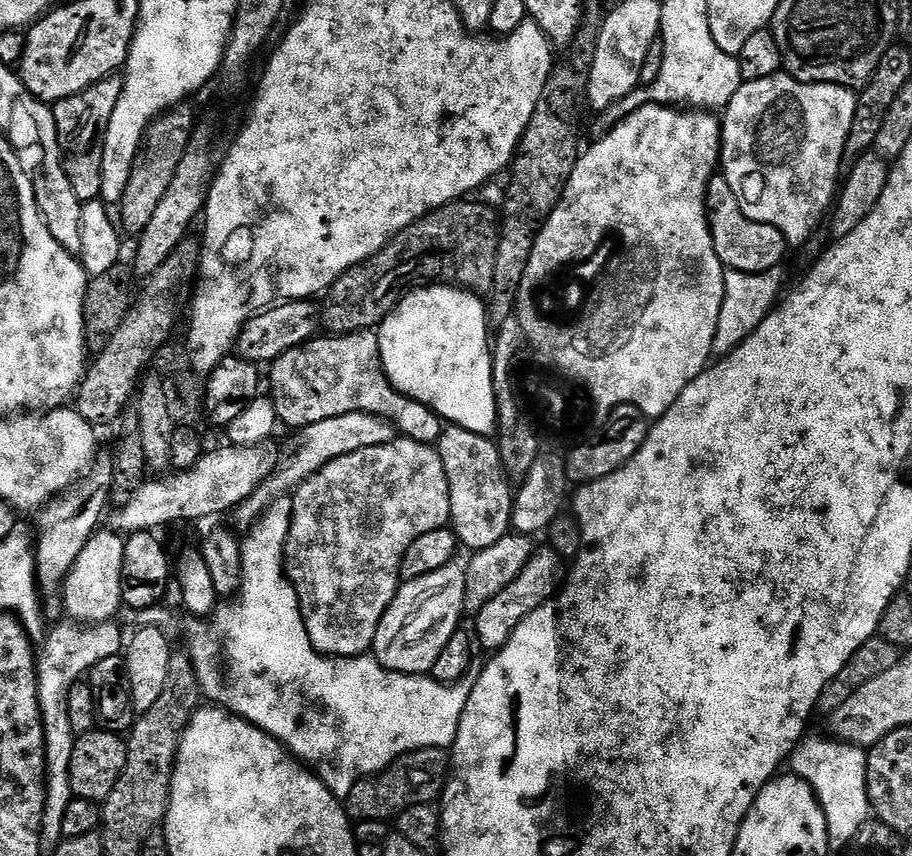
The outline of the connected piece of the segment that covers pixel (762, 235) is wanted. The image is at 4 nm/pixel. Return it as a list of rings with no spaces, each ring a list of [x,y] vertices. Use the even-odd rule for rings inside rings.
[[[718,176],[709,180],[705,204],[708,207],[708,225],[711,230],[714,252],[723,262],[725,269],[742,271],[744,273],[762,273],[779,265],[784,259],[787,243],[778,238],[776,227],[766,223],[756,223],[746,219],[735,201],[724,194],[724,184]]]

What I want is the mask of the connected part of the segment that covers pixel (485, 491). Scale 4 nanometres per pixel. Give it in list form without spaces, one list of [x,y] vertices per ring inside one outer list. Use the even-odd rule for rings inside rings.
[[[448,424],[434,447],[446,476],[447,494],[452,504],[450,512],[506,512],[506,508],[513,508],[511,485],[493,439]]]

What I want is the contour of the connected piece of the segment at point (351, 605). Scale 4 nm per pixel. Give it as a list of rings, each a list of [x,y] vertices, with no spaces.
[[[295,586],[300,614],[305,622],[306,634],[317,652],[325,656],[362,656],[371,649],[378,622],[393,600],[322,600],[322,592],[306,592],[306,586]]]

